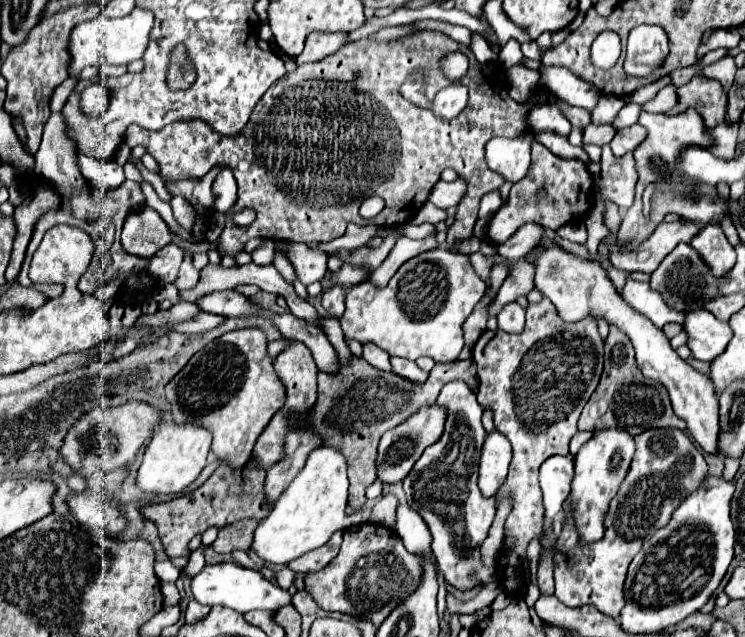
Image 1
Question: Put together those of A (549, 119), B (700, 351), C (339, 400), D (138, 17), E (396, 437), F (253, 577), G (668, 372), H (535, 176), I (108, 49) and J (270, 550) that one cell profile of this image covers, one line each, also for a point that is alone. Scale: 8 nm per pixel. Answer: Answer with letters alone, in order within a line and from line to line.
A
B
C
D I
E
F
G
H
J

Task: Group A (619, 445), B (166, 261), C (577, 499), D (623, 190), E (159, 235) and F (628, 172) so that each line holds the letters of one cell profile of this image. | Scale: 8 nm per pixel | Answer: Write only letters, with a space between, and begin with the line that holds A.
A C
B
D F
E

